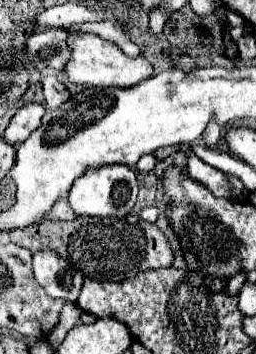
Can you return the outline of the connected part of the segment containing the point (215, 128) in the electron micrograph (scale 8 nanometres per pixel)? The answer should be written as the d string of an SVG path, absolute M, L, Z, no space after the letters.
M216 121L209 122L206 130L204 131L203 135L203 142L207 148L213 148L214 145L219 141L221 138L221 127L217 125Z

